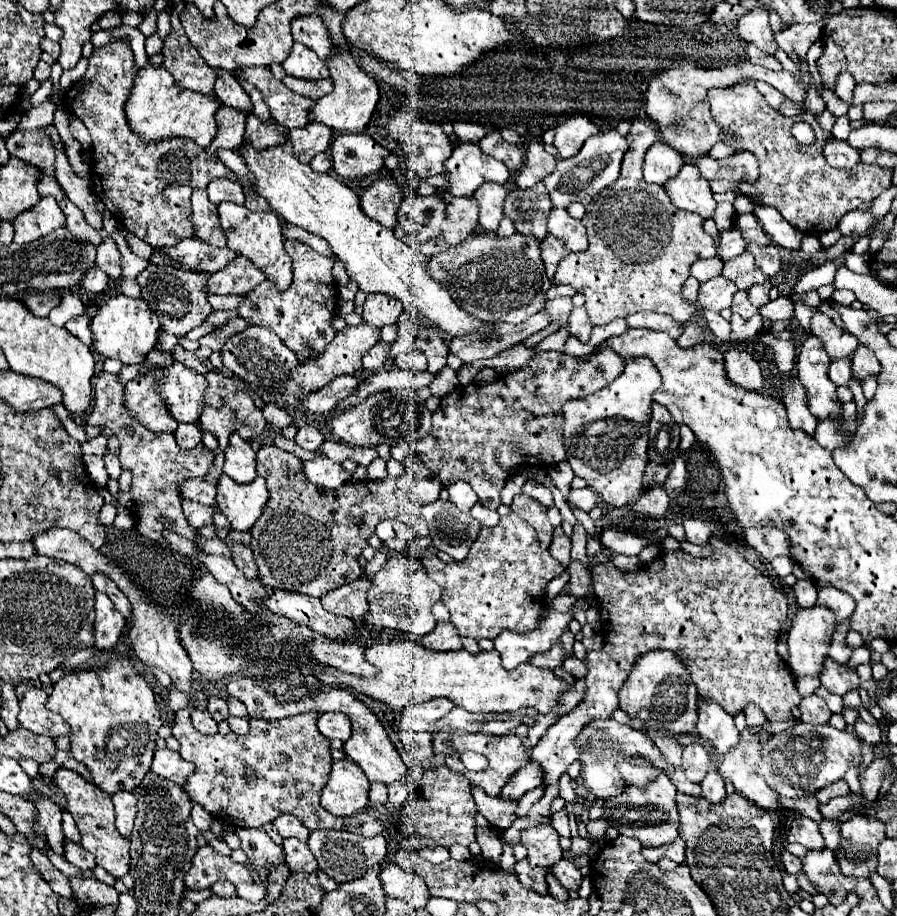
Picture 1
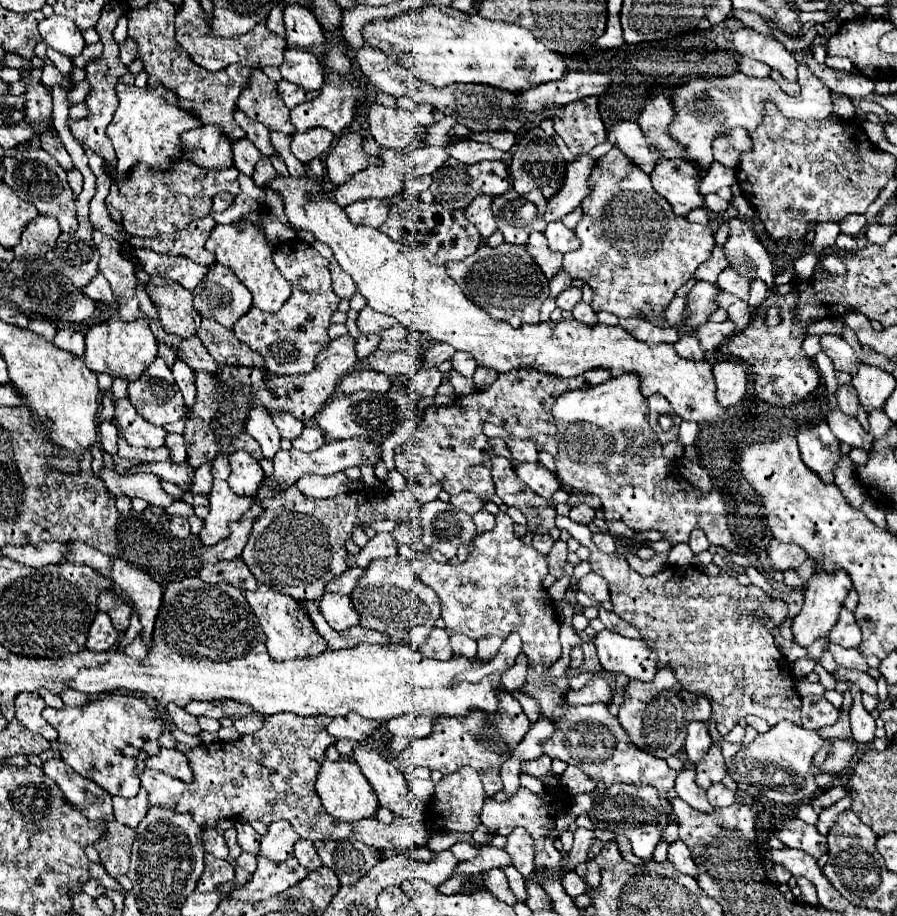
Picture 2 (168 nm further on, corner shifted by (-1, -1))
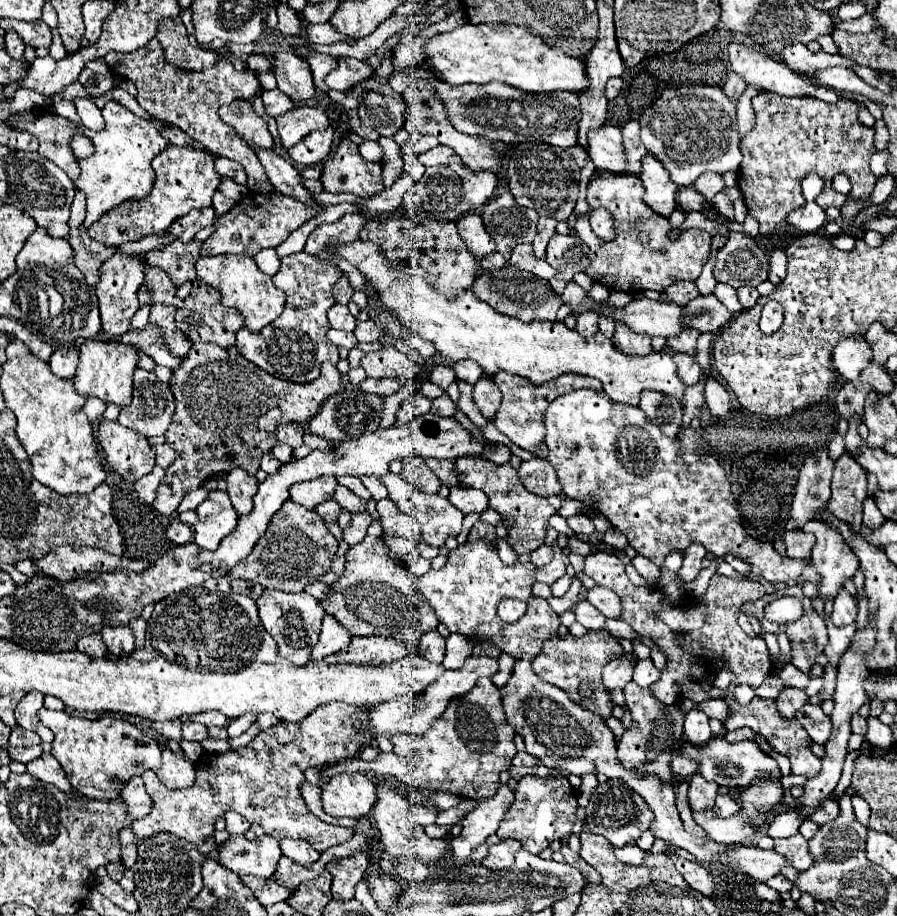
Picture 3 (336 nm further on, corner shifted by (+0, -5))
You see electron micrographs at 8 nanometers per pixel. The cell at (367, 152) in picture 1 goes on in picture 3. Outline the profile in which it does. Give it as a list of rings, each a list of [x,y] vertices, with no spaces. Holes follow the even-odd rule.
[[[343,139],[337,151],[325,161],[321,175],[323,189],[329,193],[355,193],[373,197],[383,191],[381,163],[365,161],[351,139]]]

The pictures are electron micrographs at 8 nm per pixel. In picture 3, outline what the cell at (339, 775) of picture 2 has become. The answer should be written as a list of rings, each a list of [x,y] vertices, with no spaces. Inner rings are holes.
[[[341,773],[323,787],[323,811],[331,817],[363,817],[377,801],[375,785],[365,773]]]

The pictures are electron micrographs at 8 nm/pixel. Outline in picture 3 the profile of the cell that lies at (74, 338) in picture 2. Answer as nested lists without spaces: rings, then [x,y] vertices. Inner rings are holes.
[[[73,347],[57,349],[49,361],[51,373],[55,373],[57,377],[63,377],[63,379],[71,379],[77,369],[77,359],[79,359],[77,349],[73,349]]]

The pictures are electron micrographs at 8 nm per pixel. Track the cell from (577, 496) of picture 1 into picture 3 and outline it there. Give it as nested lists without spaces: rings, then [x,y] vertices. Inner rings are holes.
[[[587,515],[569,517],[567,523],[569,523],[569,527],[573,529],[573,533],[593,533],[593,531],[595,531],[595,525],[593,525],[593,521],[591,521]]]

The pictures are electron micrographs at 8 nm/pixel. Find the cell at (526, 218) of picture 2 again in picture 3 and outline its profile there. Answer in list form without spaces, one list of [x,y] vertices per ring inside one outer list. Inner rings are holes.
[[[505,193],[505,195],[497,197],[497,199],[491,199],[491,201],[485,205],[481,217],[483,217],[483,225],[485,225],[487,233],[491,235],[491,239],[493,239],[495,245],[497,245],[497,251],[499,251],[505,259],[511,257],[511,251],[513,251],[515,245],[519,245],[519,243],[531,243],[533,237],[537,235],[537,233],[535,233],[535,225],[537,225],[539,215],[535,213],[535,209],[523,209],[521,205],[517,205],[515,199],[511,197],[511,193]]]

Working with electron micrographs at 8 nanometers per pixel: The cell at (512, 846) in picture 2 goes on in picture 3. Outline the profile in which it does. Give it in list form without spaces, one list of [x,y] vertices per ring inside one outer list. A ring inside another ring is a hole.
[[[503,839],[501,843],[489,847],[487,857],[481,861],[487,869],[509,869],[515,861],[515,853],[521,849],[521,843],[515,839]]]

